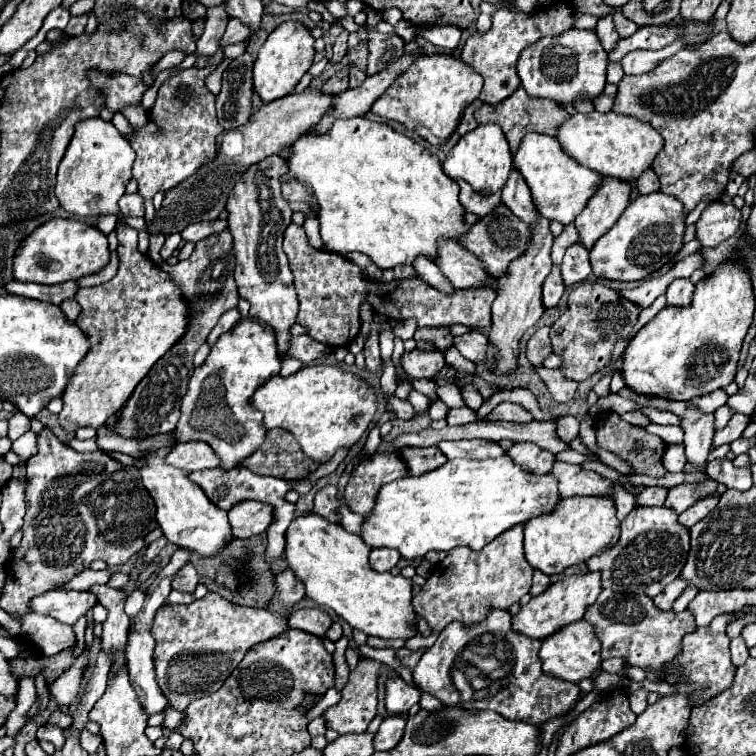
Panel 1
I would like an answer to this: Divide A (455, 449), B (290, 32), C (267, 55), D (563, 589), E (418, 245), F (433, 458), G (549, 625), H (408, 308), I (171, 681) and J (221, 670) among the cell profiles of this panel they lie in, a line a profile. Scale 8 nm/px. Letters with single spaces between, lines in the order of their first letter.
A
B C
D G
E
F
H
I J

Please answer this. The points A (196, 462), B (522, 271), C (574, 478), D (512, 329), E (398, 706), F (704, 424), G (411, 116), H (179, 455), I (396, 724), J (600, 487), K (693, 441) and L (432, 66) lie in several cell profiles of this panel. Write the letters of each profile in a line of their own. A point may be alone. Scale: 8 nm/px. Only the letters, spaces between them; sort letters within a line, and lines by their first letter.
A H
B D
C J
E
F K
G L
I

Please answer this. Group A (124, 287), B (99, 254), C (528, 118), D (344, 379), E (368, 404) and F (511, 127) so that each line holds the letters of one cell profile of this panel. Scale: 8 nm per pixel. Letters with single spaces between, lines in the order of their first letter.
A
B
C F
D E

